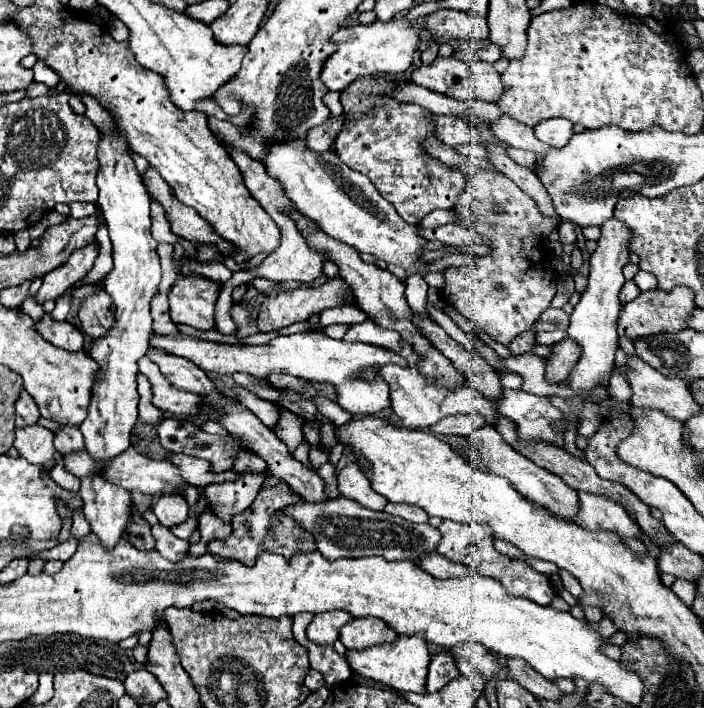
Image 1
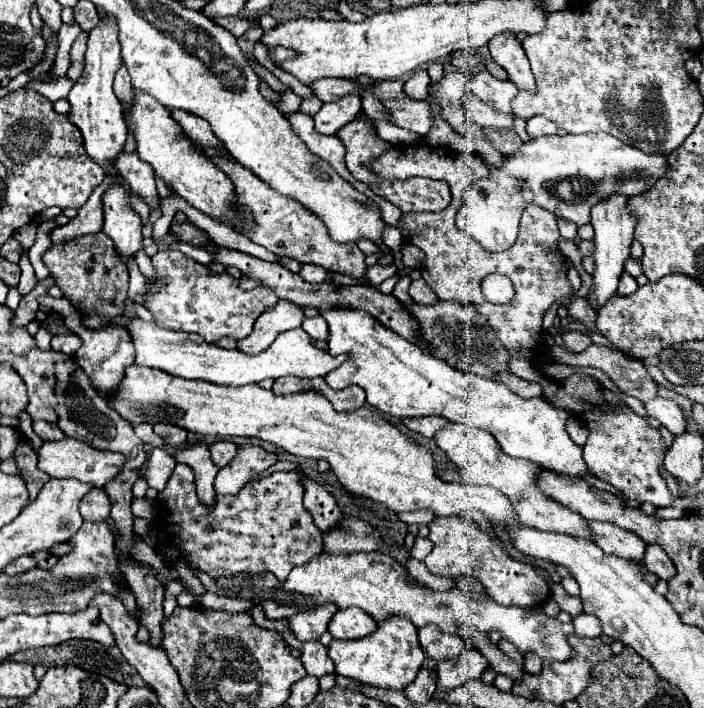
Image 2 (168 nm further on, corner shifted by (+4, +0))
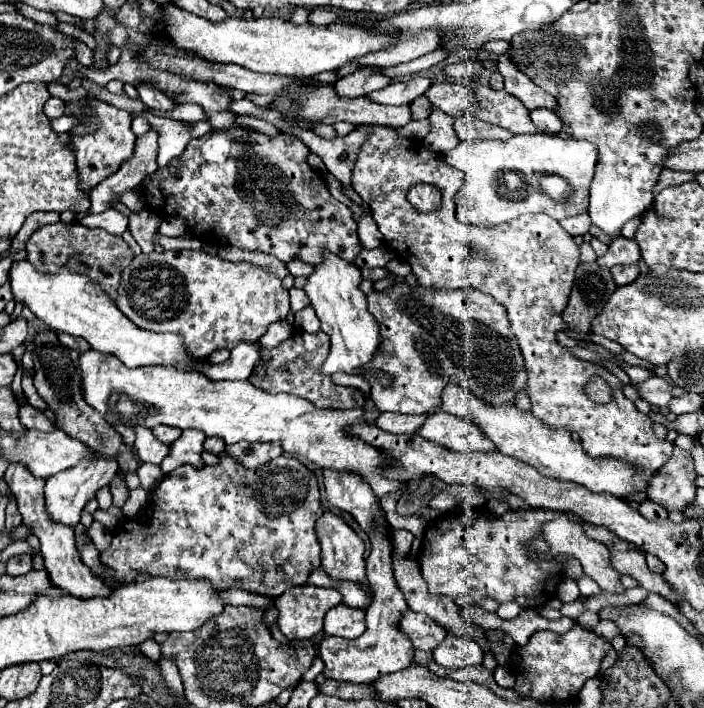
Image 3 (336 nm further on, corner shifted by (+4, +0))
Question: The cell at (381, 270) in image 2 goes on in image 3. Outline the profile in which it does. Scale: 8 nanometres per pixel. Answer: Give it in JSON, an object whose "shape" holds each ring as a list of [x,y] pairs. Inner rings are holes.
{"shape":[[[301,260],[289,262],[287,268],[293,276],[309,276],[309,272],[313,272],[313,264],[307,264],[307,262],[301,262]]]}

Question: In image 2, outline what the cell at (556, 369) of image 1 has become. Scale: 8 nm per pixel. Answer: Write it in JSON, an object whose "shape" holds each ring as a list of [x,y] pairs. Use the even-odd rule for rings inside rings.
{"shape":[[[571,330],[571,332],[563,334],[563,342],[565,342],[565,348],[569,352],[583,352],[591,344],[591,338],[585,332]]]}

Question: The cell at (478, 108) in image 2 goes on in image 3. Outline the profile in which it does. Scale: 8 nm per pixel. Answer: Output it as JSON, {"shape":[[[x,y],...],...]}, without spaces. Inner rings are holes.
{"shape":[[[449,82],[431,84],[429,90],[425,92],[425,96],[433,104],[433,108],[449,112],[455,118],[469,112],[471,106],[475,104],[473,90],[463,84],[449,84]]]}

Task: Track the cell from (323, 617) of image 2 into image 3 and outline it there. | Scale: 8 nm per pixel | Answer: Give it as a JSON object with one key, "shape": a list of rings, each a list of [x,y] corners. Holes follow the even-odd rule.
{"shape":[[[293,586],[275,598],[275,608],[279,610],[277,624],[289,640],[305,640],[323,630],[327,610],[337,604],[341,604],[341,594],[331,586]]]}

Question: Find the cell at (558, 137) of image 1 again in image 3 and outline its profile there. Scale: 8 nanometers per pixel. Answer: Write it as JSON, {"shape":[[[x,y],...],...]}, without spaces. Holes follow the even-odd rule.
{"shape":[[[537,108],[537,110],[531,112],[531,120],[539,130],[551,132],[551,134],[557,134],[561,130],[561,126],[563,126],[559,116],[555,112],[551,112],[551,110],[539,110]]]}

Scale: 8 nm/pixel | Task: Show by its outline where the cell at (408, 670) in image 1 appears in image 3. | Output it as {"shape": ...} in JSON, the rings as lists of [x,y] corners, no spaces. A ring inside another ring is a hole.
{"shape":[[[381,524],[369,530],[371,554],[367,558],[367,580],[373,590],[373,604],[367,606],[367,630],[355,640],[347,638],[325,638],[317,650],[323,660],[323,676],[339,682],[371,684],[389,672],[399,672],[413,664],[413,644],[399,632],[399,618],[407,610],[403,592],[397,588],[393,578],[393,558],[391,558],[391,538]]]}

